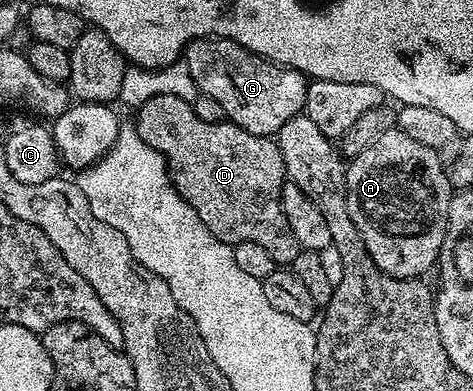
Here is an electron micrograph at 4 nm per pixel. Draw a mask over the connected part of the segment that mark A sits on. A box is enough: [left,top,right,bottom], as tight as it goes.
[345,128,451,278]

